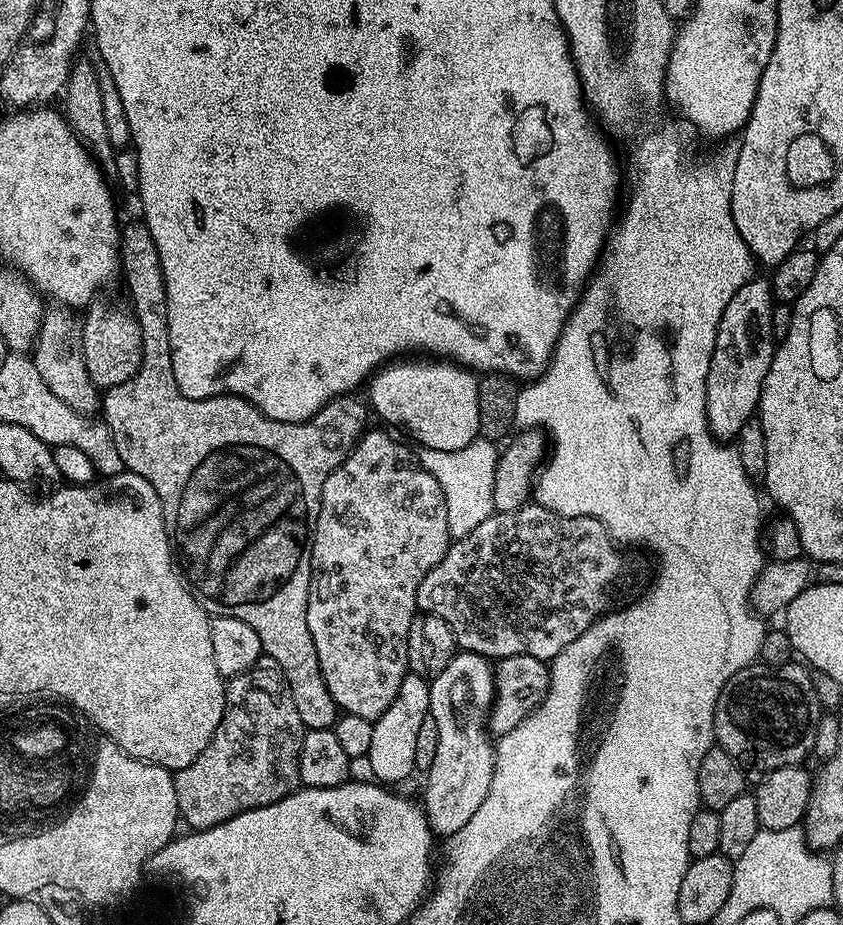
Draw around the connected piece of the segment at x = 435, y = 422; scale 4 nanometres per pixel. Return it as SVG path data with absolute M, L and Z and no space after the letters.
M408 358L403 362L388 362L367 381L371 409L386 422L404 428L423 448L458 450L479 437L477 373L447 358Z

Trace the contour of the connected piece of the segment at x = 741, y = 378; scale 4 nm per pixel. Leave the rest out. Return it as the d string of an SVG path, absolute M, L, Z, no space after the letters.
M753 278L747 280L734 298L730 298L730 306L726 306L722 322L718 322L714 354L706 378L706 418L712 435L721 442L735 441L742 426L757 415L762 386L774 351L773 307L771 283L767 279Z

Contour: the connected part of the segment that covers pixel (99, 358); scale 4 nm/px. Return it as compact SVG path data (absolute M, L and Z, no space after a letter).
M97 298L87 305L83 313L85 316L82 316L80 340L84 344L82 354L86 362L86 374L90 374L100 390L113 388L134 378L144 357L140 323L125 305L124 308L120 304Z

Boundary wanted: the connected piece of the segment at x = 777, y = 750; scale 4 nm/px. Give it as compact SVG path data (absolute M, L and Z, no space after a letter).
M759 662L746 666L726 682L716 699L715 743L736 759L745 773L763 774L782 766L803 765L804 759L813 755L816 721L822 709L814 694L812 672L799 663L777 668Z

